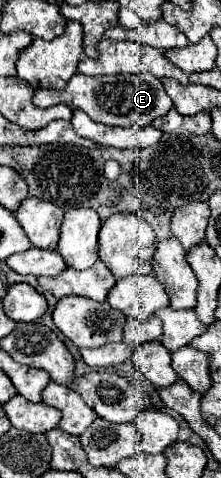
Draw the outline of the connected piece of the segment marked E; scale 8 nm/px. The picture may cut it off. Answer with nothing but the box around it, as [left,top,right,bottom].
[33,73,173,127]

